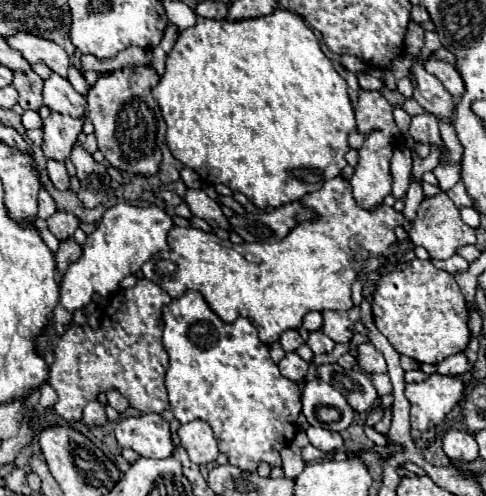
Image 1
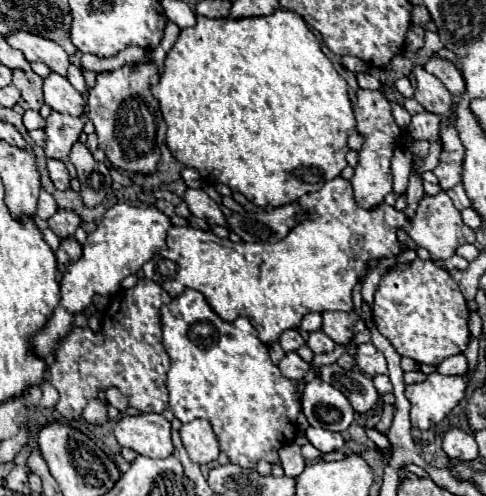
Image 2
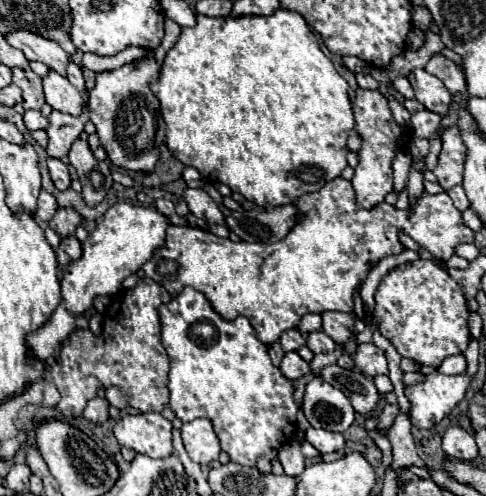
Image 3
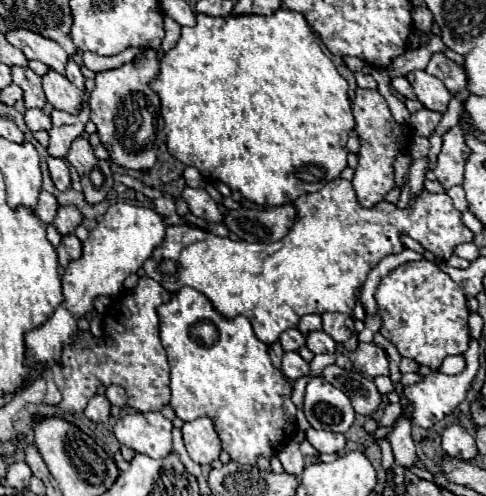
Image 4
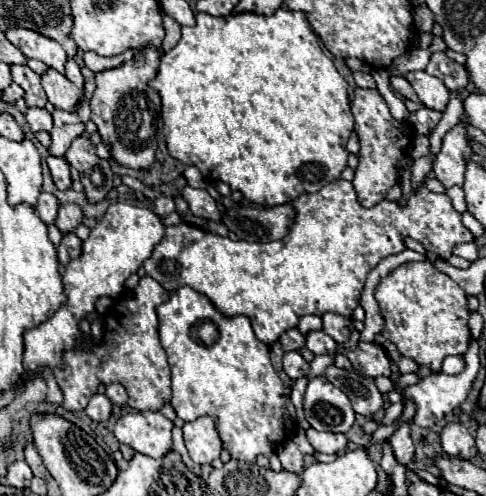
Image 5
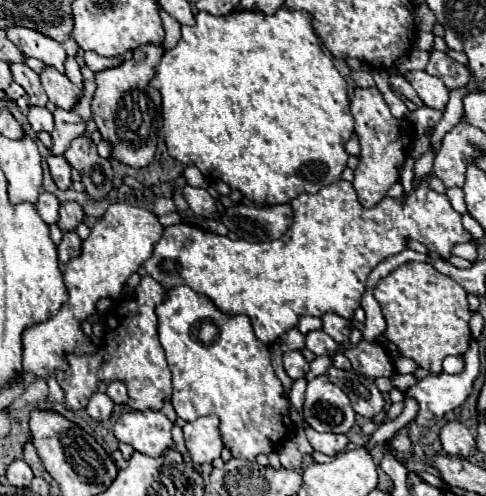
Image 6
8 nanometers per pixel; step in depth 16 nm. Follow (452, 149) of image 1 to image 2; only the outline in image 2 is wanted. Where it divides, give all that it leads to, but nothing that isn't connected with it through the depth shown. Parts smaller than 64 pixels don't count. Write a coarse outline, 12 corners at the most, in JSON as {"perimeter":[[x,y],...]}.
{"perimeter":[[440,126],[434,168],[442,190],[462,182],[464,144],[454,126]]}

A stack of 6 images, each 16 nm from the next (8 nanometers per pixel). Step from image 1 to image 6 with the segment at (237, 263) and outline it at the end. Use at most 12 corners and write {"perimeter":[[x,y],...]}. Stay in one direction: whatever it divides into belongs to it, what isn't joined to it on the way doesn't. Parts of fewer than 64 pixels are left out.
{"perimeter":[[420,178],[364,208],[344,180],[290,202],[272,242],[180,222],[144,268],[272,344],[352,320],[368,274],[470,242]]}

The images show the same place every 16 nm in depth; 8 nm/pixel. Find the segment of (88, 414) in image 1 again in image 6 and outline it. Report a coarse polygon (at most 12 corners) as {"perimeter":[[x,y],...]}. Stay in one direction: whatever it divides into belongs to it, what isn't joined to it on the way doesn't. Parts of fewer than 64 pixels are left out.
{"perimeter":[[94,392],[86,412],[94,420],[108,420],[114,400]]}

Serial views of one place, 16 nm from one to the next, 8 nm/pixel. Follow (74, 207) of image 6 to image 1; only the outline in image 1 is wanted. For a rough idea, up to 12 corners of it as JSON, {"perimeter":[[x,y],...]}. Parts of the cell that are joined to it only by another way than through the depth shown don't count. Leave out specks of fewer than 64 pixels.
{"perimeter":[[58,210],[48,220],[48,228],[58,240],[66,240],[80,226],[72,212]]}

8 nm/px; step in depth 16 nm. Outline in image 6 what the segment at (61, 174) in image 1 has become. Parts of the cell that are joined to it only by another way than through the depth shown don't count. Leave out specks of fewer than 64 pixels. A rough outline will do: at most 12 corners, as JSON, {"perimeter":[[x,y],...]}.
{"perimeter":[[48,156],[56,186],[68,190],[72,168],[64,156]]}

